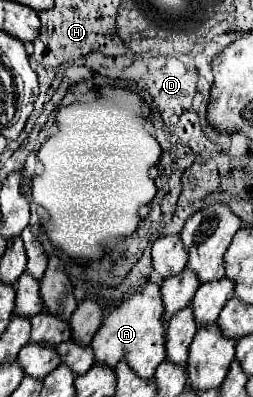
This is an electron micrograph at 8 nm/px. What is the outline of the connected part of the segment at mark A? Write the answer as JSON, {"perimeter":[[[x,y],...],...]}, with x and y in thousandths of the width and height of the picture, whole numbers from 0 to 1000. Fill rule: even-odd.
{"perimeter":[[[585,710],[561,730],[538,730],[490,751],[490,761],[427,791],[395,831],[364,856],[372,897],[387,917],[451,927],[474,907],[498,907],[506,922],[569,957],[593,957],[648,897],[648,761],[632,741],[632,715]]]}

